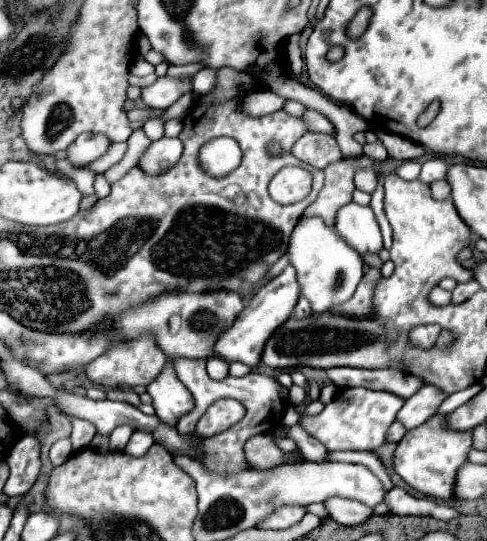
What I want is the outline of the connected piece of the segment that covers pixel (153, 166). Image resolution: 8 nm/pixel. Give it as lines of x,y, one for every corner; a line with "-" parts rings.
162,137
148,147
148,151
142,155
138,167
146,173
164,173
166,169
170,169
178,163
182,151
184,151
184,145
180,139

